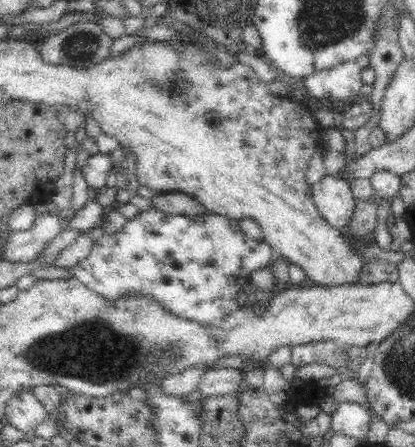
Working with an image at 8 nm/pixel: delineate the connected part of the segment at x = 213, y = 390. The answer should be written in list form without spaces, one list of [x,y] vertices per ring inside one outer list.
[[[217,367],[202,373],[196,389],[203,397],[237,393],[239,383],[244,378],[244,369]]]

